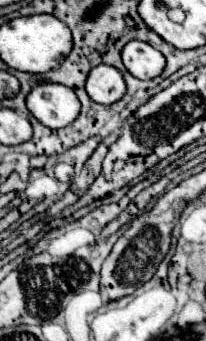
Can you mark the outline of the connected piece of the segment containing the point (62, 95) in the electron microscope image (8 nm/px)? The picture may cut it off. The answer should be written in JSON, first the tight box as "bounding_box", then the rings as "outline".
{"bounding_box":[26,82,80,128],"outline":[[[54,82],[34,86],[26,98],[26,106],[34,118],[48,128],[64,128],[72,124],[80,112],[80,102],[72,88]]]}

